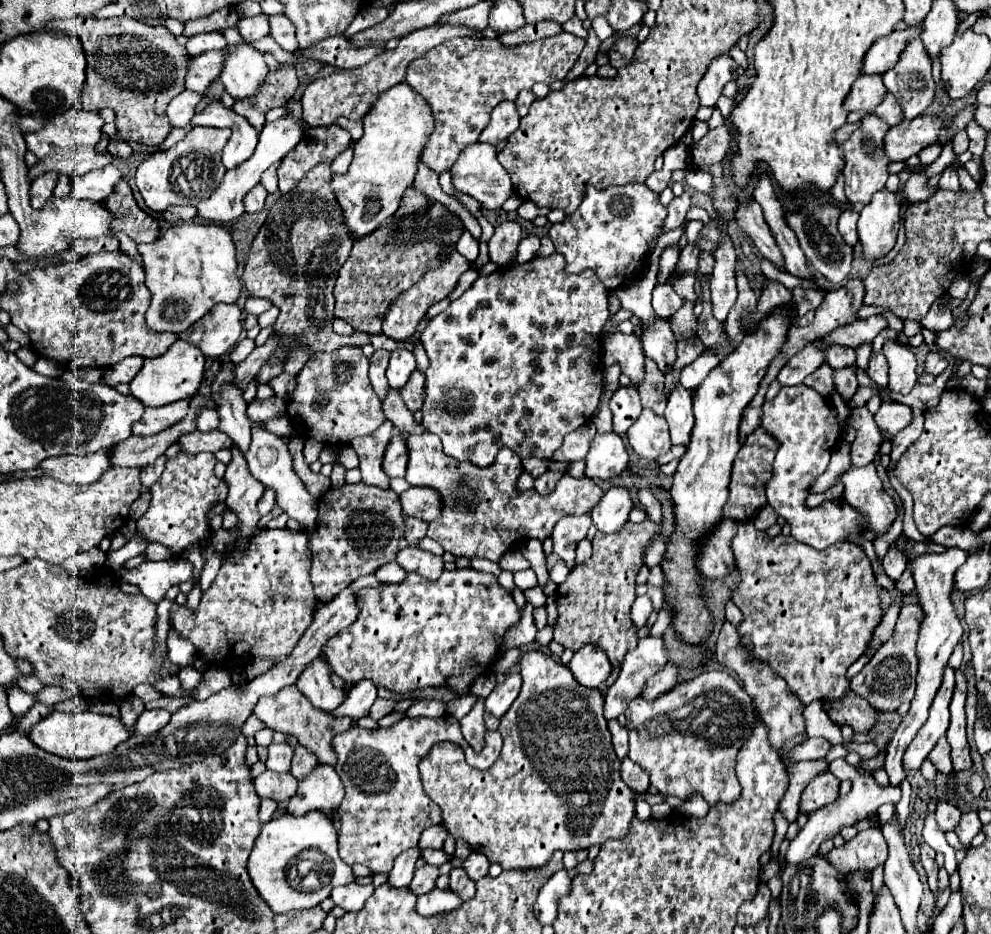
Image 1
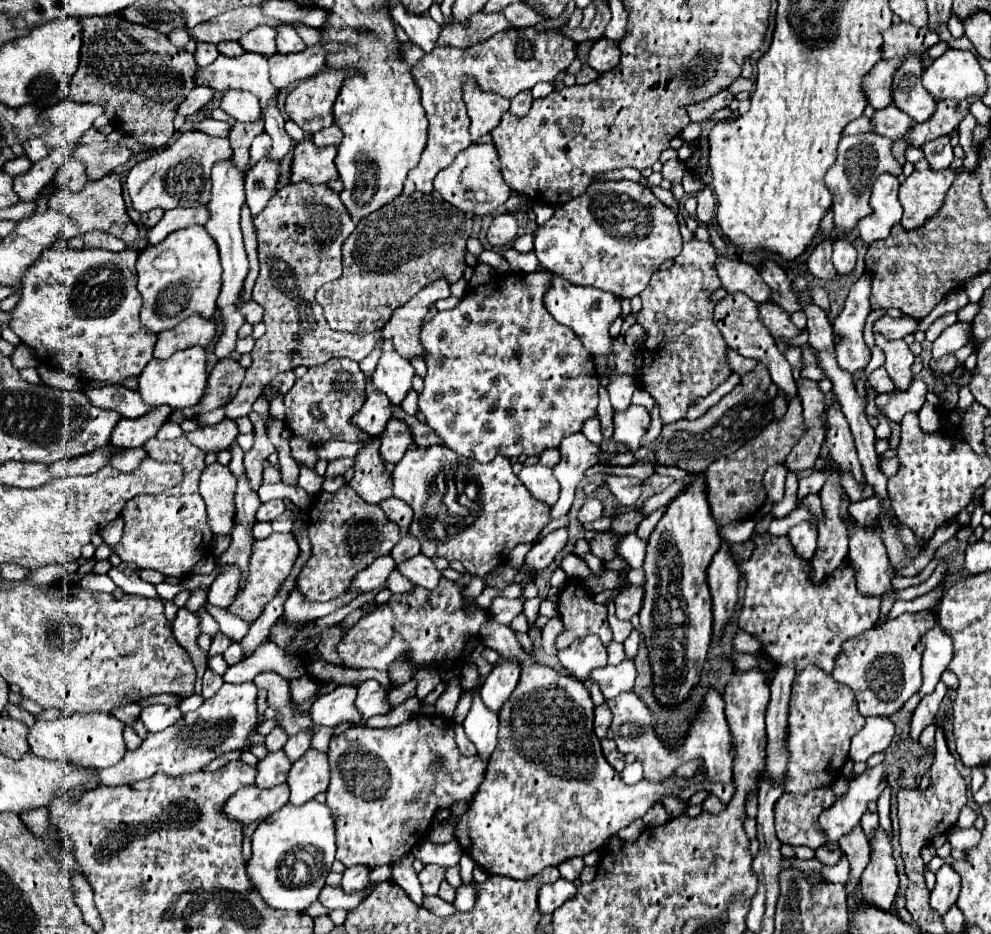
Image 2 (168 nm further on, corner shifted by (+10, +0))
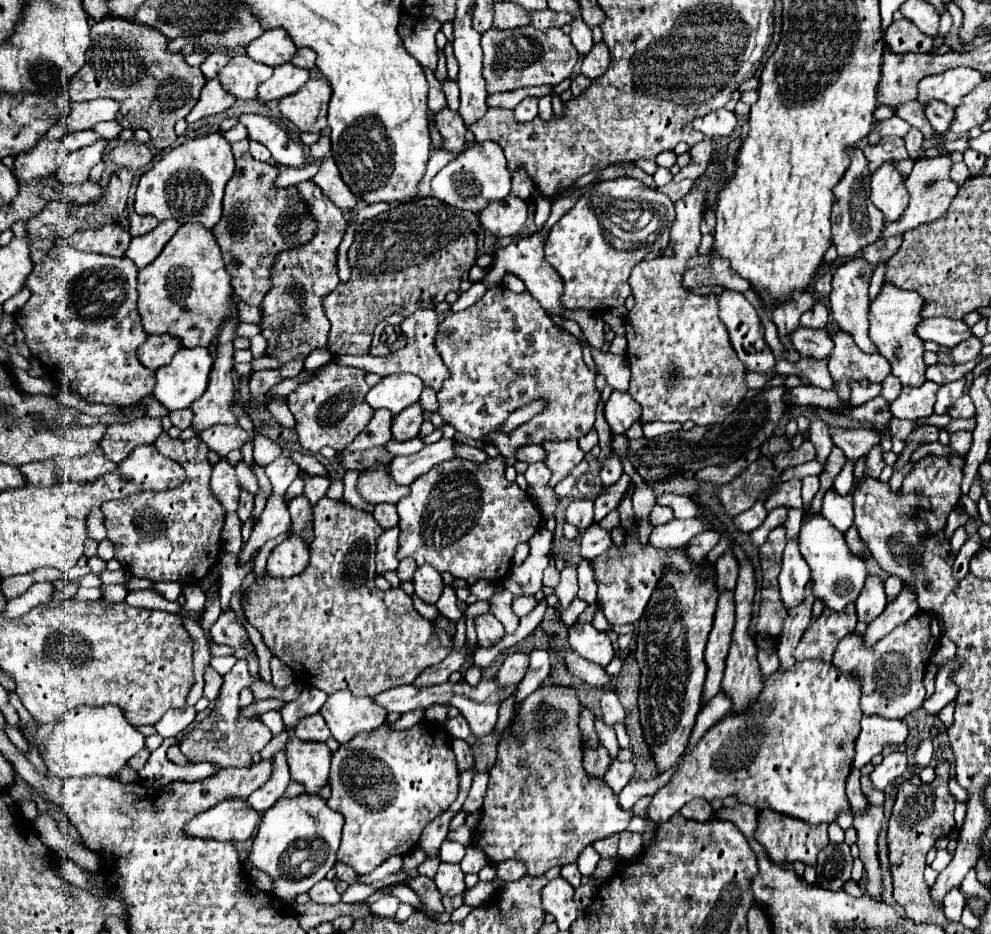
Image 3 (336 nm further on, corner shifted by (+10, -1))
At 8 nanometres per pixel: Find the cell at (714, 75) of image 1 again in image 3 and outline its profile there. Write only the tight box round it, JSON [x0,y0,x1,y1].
[692,109,738,137]

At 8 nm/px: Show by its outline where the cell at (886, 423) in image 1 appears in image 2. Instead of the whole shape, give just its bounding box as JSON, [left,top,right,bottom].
[876,378,928,422]

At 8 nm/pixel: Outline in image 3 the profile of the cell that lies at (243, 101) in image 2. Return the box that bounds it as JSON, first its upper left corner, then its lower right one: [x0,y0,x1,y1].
[238,113,306,167]

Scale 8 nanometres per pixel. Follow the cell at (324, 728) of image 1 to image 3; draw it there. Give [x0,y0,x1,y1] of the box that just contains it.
[210,609,258,659]

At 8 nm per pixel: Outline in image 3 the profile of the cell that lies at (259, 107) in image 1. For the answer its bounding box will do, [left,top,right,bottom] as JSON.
[212,137,314,305]

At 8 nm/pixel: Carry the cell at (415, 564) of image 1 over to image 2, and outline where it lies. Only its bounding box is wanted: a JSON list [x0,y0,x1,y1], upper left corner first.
[396,554,442,590]

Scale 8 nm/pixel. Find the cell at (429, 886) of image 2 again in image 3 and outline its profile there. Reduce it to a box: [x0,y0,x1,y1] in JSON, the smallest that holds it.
[434,863,466,897]

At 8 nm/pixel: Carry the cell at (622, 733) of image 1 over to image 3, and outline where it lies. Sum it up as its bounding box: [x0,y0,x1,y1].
[604,759,634,793]

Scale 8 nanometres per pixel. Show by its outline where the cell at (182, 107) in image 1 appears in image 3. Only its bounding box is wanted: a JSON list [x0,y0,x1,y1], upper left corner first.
[186,79,236,123]

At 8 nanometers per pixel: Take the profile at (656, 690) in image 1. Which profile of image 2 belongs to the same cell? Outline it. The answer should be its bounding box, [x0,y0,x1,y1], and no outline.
[590,660,636,700]

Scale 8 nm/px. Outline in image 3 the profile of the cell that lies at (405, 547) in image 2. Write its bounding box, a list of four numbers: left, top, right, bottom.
[396,557,416,581]

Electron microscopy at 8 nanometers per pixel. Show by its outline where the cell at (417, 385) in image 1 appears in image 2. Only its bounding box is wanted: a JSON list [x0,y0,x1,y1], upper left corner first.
[402,390,418,416]

